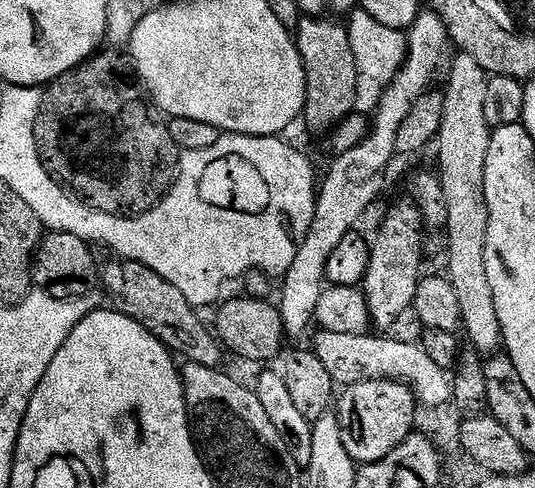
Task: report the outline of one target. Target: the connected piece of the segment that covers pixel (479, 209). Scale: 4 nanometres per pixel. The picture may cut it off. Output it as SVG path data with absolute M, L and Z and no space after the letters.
M457 54L452 68L448 71L448 87L444 91L444 112L438 136L440 142L440 171L438 178L442 185L442 197L446 201L446 232L448 231L448 271L446 277L454 285L458 296L458 309L462 309L463 334L468 334L471 350L479 351L488 357L501 350L504 338L502 325L498 321L498 309L494 309L494 293L490 293L490 281L486 277L486 233L490 225L486 205L486 153L490 153L490 137L493 128L486 121L486 85L490 78L488 72L474 61L474 57Z

